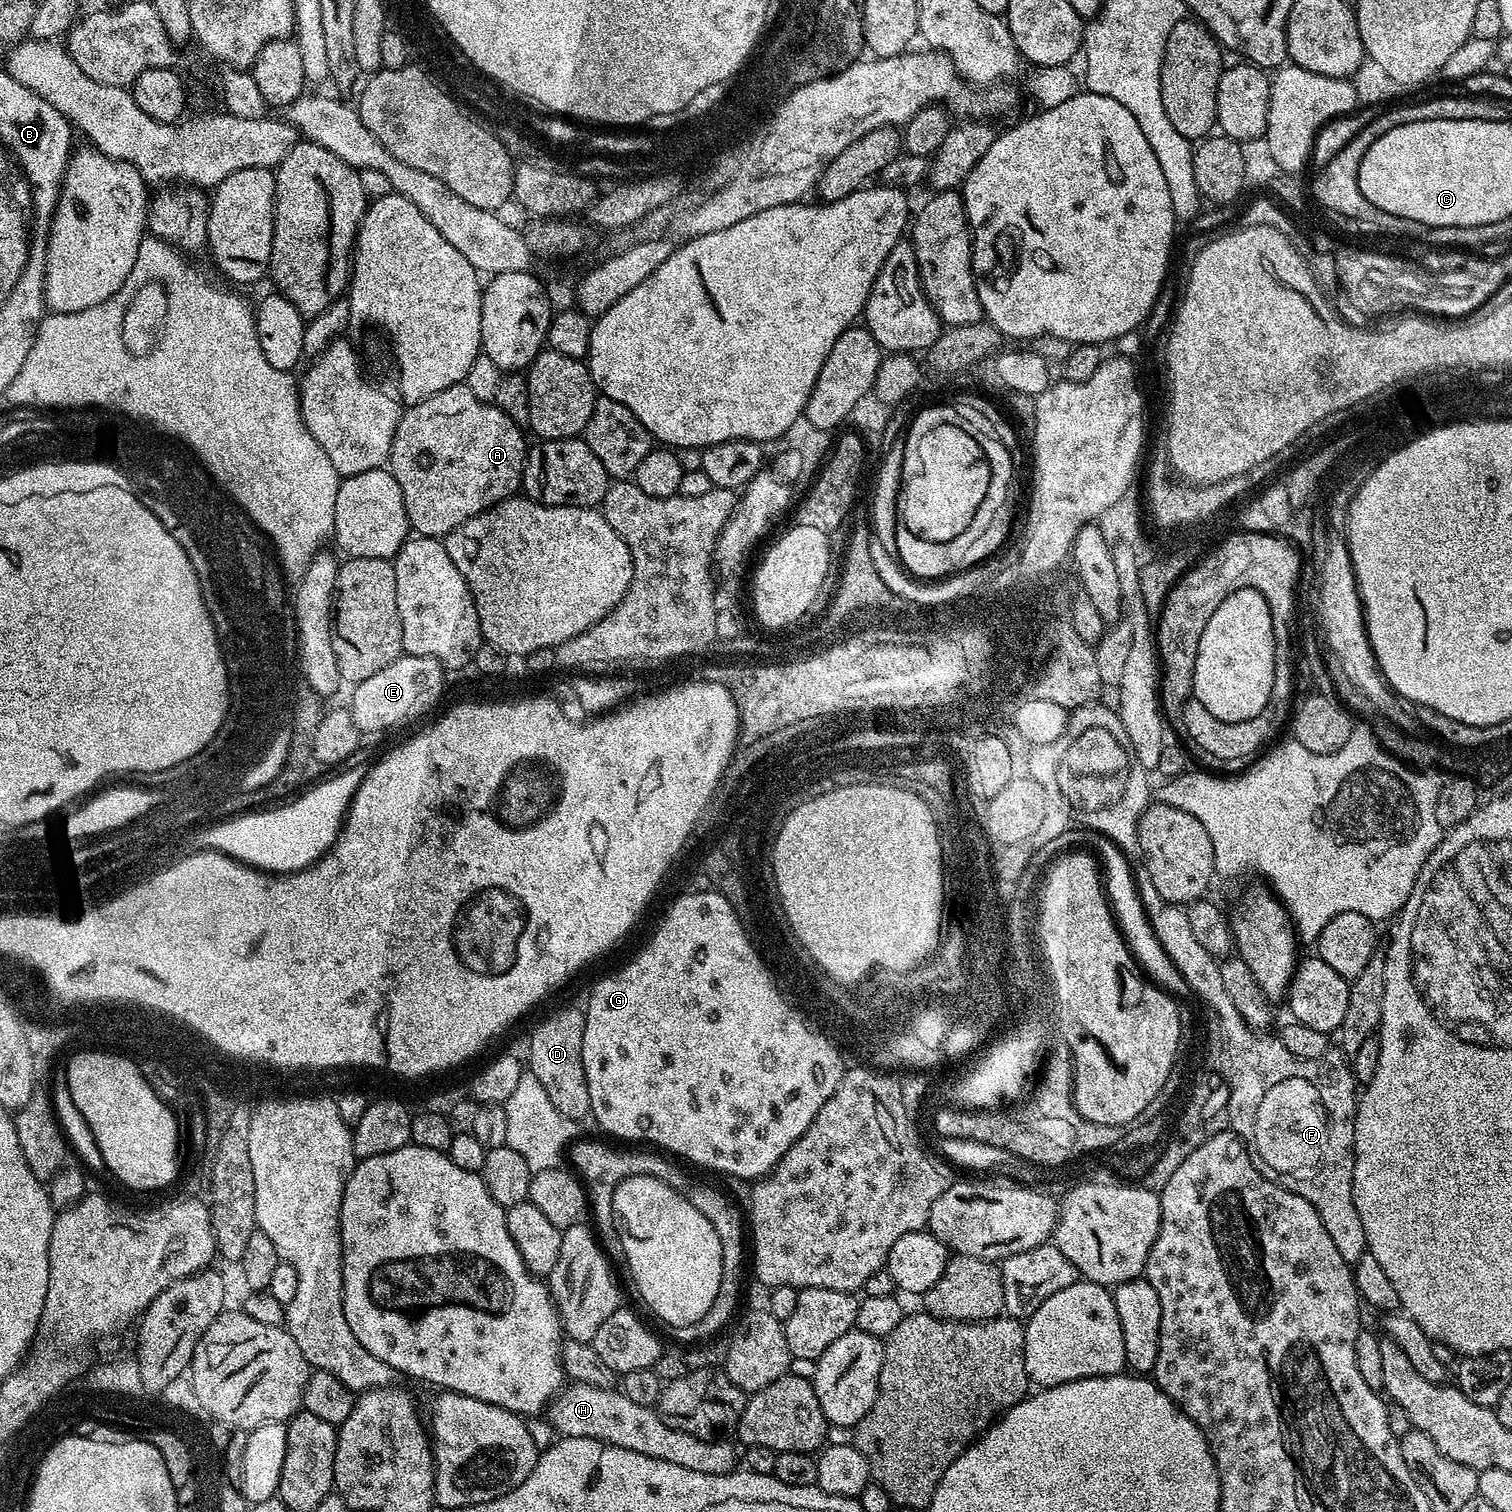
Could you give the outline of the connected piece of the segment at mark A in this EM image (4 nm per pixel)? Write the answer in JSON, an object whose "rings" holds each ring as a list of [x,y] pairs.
{"rings":[[[464,383],[455,384],[446,390],[438,390],[438,394],[430,394],[430,398],[405,407],[401,411],[398,426],[394,430],[392,449],[388,455],[387,467],[390,469],[392,477],[398,482],[398,490],[402,490],[402,502],[406,506],[409,529],[418,536],[443,538],[448,533],[453,532],[458,526],[462,526],[462,522],[482,514],[487,508],[491,508],[493,504],[501,504],[504,500],[517,495],[522,488],[524,462],[528,458],[528,449],[530,447],[529,441],[524,441],[524,436],[520,432],[523,432],[521,425],[514,423],[496,403],[474,398],[474,394]]]}

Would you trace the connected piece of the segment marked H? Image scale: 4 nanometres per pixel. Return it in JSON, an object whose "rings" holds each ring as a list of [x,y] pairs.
{"rings":[[[575,1382],[569,1383],[557,1392],[552,1403],[548,1405],[547,1416],[549,1422],[560,1431],[561,1437],[594,1438],[604,1444],[613,1444],[619,1448],[634,1450],[638,1454],[646,1454],[650,1458],[662,1458],[662,1462],[674,1462],[674,1466],[686,1466],[686,1470],[698,1470],[698,1474],[730,1474],[738,1468],[738,1448],[731,1439],[699,1440],[694,1434],[686,1434],[670,1426],[665,1420],[661,1420],[656,1408],[638,1406],[638,1402],[630,1402],[630,1398],[626,1398],[623,1392],[612,1386],[599,1388]]]}

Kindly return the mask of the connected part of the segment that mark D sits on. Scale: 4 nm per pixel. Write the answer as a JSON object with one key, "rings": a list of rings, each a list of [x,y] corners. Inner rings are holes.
{"rings":[[[578,1007],[564,1008],[561,1012],[556,1012],[553,1016],[548,1016],[532,1032],[532,1041],[528,1044],[527,1067],[538,1082],[542,1082],[542,1087],[546,1089],[546,1094],[550,1094],[550,1102],[558,1109],[558,1114],[566,1114],[566,1118],[577,1122],[583,1121],[583,1116],[590,1113],[590,1090],[586,1086],[586,1070],[582,1066],[582,1034],[584,1033],[584,1013]]]}

